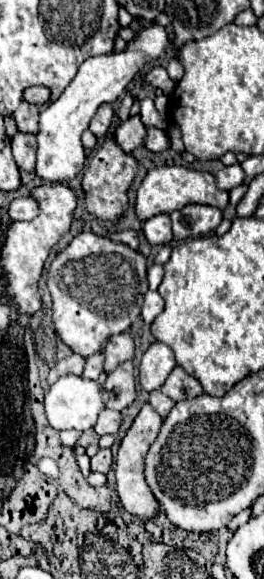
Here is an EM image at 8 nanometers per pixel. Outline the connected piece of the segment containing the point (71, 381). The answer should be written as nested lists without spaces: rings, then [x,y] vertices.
[[[66,375],[60,377],[48,391],[46,391],[46,417],[50,421],[50,425],[58,431],[62,429],[78,429],[78,431],[86,431],[90,427],[94,427],[94,423],[98,421],[100,411],[104,409],[104,399],[102,399],[102,387],[98,385],[98,381],[92,379],[84,379],[78,375]]]

